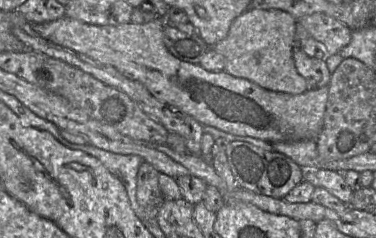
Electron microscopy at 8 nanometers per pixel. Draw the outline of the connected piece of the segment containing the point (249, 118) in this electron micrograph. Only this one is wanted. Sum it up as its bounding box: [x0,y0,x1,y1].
[32,16,329,143]

